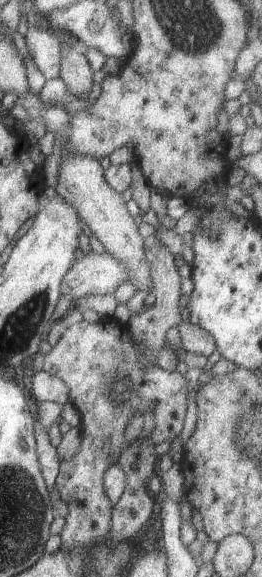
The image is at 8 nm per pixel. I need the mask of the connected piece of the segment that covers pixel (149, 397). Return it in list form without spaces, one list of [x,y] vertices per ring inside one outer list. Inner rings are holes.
[[[101,317],[97,324],[82,320],[80,323],[70,326],[62,335],[61,340],[50,349],[50,353],[47,355],[41,352],[36,353],[22,368],[27,375],[46,371],[46,373],[62,379],[70,391],[71,404],[78,409],[78,413],[82,417],[80,449],[70,461],[61,461],[60,471],[56,476],[55,487],[58,489],[62,501],[68,503],[68,515],[65,517],[65,525],[60,533],[61,549],[74,551],[74,549],[92,549],[94,545],[96,547],[104,545],[111,533],[110,522],[113,505],[106,495],[103,475],[111,465],[117,463],[122,451],[133,443],[128,442],[124,437],[124,430],[130,423],[131,416],[136,411],[145,412],[150,409],[156,419],[156,429],[152,431],[152,434],[143,434],[137,440],[149,438],[152,439],[152,443],[160,444],[166,439],[179,437],[186,417],[188,381],[176,370],[165,371],[158,365],[144,367],[144,363],[140,359],[140,347],[134,343],[125,324],[114,317]]]

